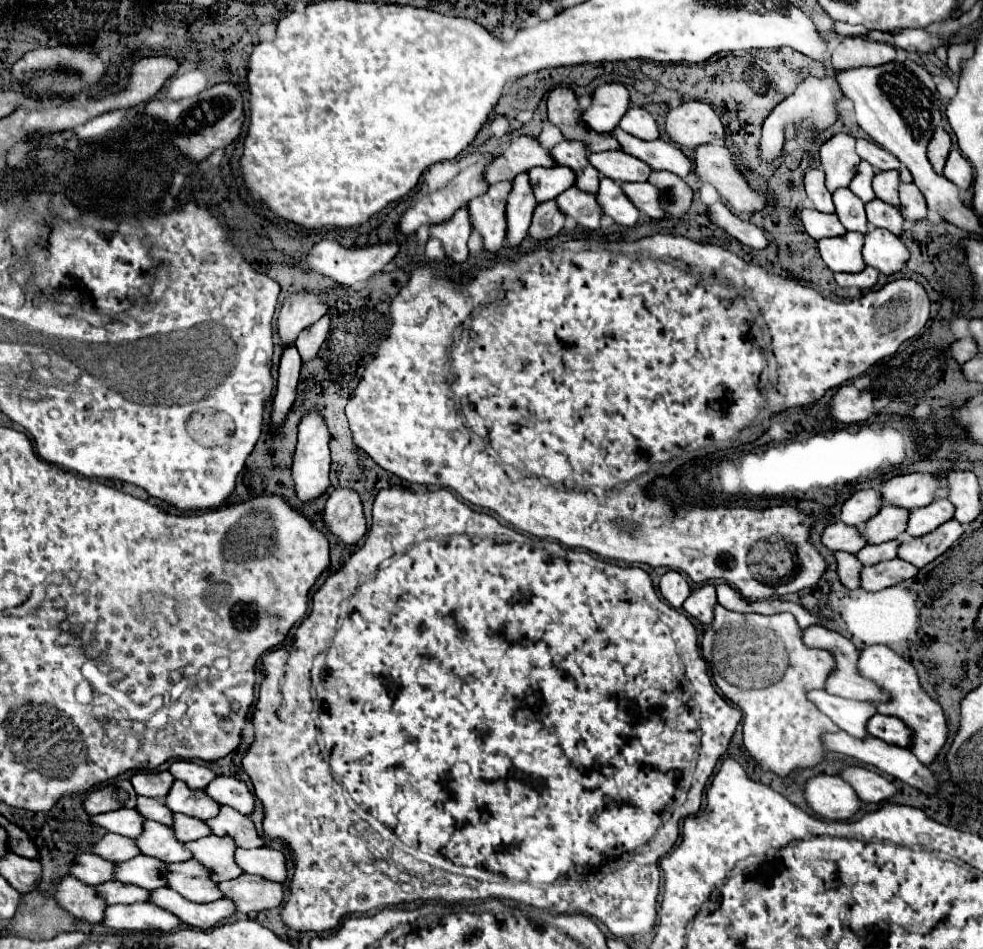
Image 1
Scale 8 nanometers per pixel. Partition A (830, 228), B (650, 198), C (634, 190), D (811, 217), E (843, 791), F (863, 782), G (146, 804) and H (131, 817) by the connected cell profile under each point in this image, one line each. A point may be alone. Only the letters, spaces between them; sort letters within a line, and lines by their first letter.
A D
B C
E
F
G
H

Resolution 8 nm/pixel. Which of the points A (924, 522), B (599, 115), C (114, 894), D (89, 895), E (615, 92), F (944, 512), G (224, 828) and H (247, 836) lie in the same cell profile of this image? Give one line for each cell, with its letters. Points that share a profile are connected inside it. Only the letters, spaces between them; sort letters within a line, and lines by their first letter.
A F
B E
C
D
G H

